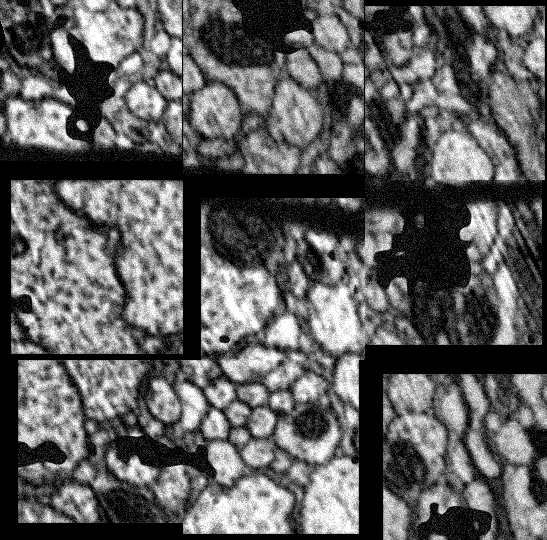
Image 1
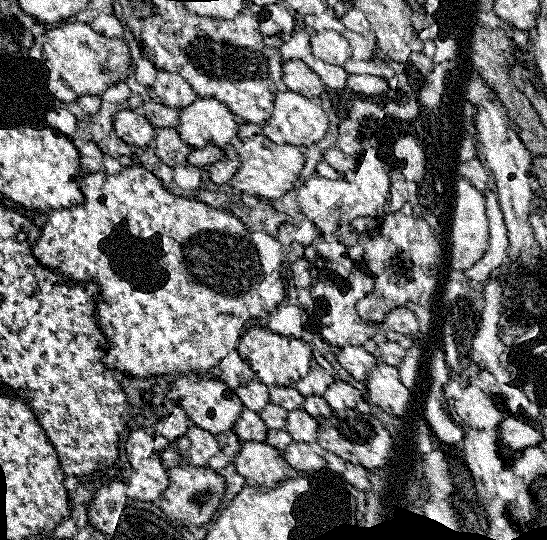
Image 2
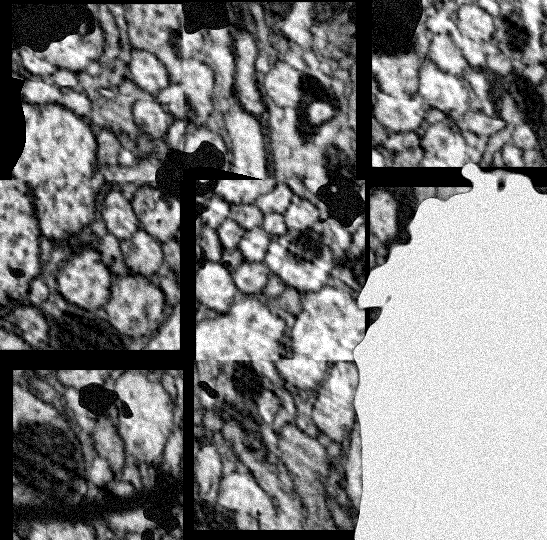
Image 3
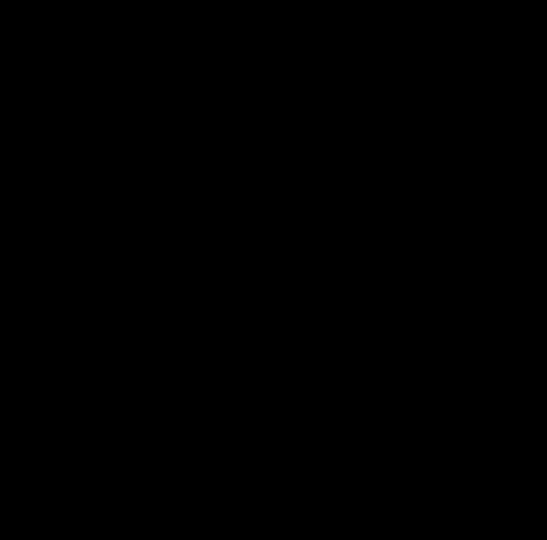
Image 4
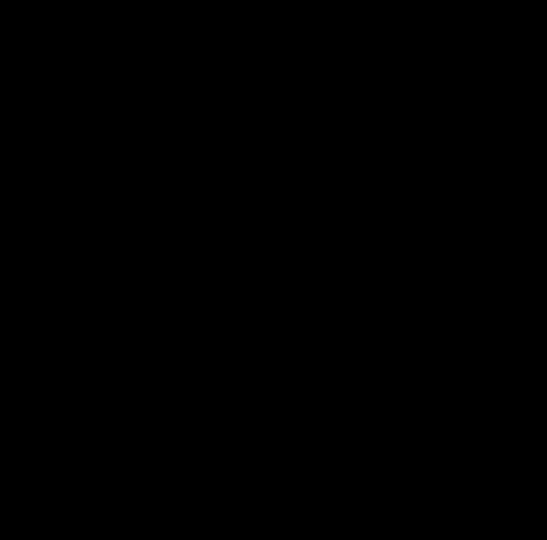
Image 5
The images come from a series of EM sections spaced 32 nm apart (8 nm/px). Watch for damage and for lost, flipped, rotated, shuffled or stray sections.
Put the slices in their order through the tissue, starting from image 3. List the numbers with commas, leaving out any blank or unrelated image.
3, 1, 2

